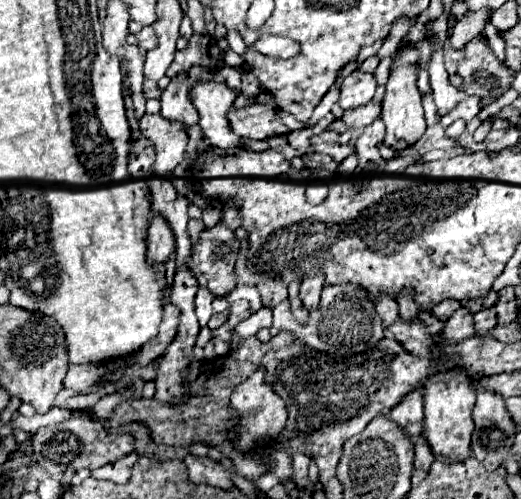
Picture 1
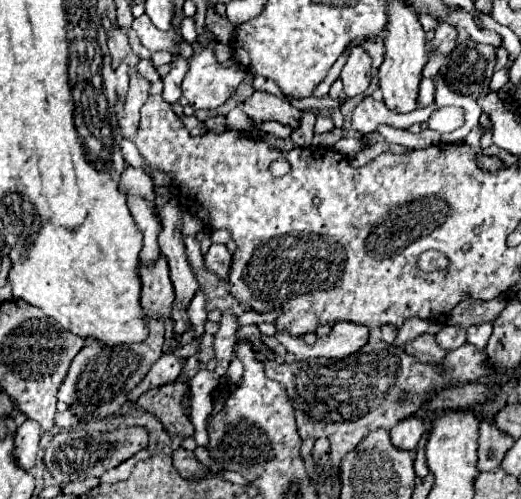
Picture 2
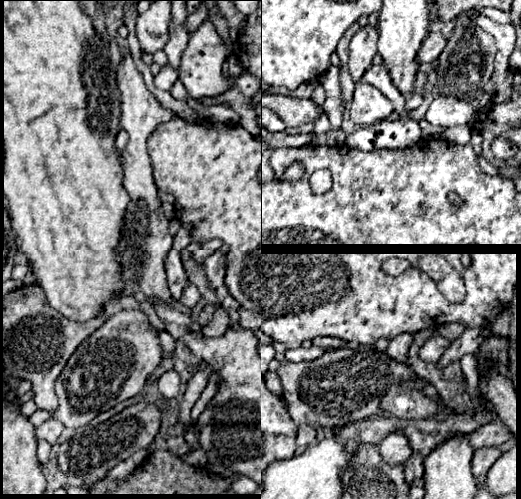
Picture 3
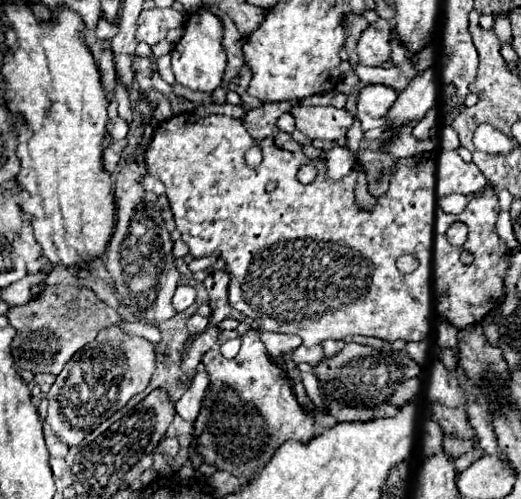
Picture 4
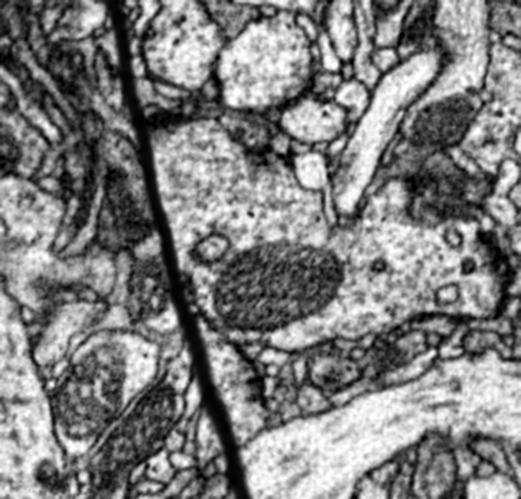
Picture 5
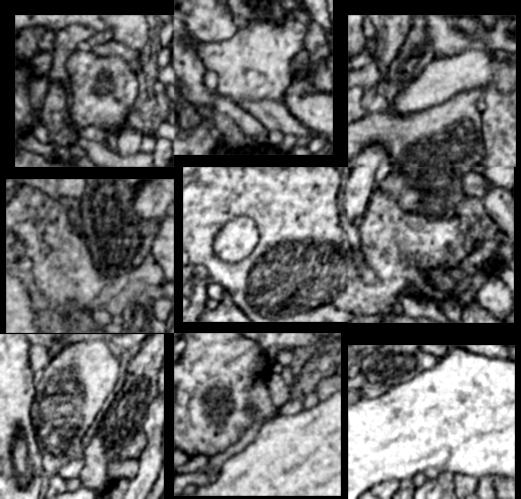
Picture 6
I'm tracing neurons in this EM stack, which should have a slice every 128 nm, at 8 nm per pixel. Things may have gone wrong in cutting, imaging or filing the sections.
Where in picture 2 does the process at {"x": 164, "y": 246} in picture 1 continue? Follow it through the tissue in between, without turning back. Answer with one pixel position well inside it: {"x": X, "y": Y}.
{"x": 157, "y": 292}

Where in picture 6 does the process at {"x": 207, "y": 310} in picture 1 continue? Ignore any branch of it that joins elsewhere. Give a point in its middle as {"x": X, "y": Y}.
{"x": 162, "y": 308}

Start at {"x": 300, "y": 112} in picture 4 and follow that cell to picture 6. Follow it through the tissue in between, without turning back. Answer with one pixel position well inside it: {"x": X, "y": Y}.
{"x": 444, "y": 140}

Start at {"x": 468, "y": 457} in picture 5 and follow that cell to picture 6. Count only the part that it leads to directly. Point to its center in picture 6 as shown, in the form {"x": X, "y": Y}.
{"x": 464, "y": 485}

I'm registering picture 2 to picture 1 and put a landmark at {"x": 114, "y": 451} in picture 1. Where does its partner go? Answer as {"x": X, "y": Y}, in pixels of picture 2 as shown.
{"x": 114, "y": 458}

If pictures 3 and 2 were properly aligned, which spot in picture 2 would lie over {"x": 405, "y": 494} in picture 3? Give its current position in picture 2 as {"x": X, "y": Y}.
{"x": 411, "y": 490}

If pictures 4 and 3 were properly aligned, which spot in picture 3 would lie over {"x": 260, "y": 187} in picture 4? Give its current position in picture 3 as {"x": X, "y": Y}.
{"x": 252, "y": 186}

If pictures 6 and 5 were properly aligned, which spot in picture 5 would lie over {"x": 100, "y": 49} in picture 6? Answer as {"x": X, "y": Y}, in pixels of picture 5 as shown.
{"x": 105, "y": 31}

